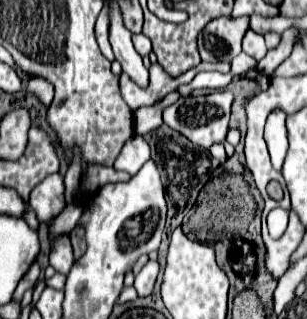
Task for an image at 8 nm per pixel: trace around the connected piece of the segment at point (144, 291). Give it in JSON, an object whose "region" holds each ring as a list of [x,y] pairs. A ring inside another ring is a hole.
{"region":[[[149,261],[137,275],[135,275],[135,289],[139,297],[147,297],[153,293],[155,281],[159,275],[159,263],[157,261]]]}

